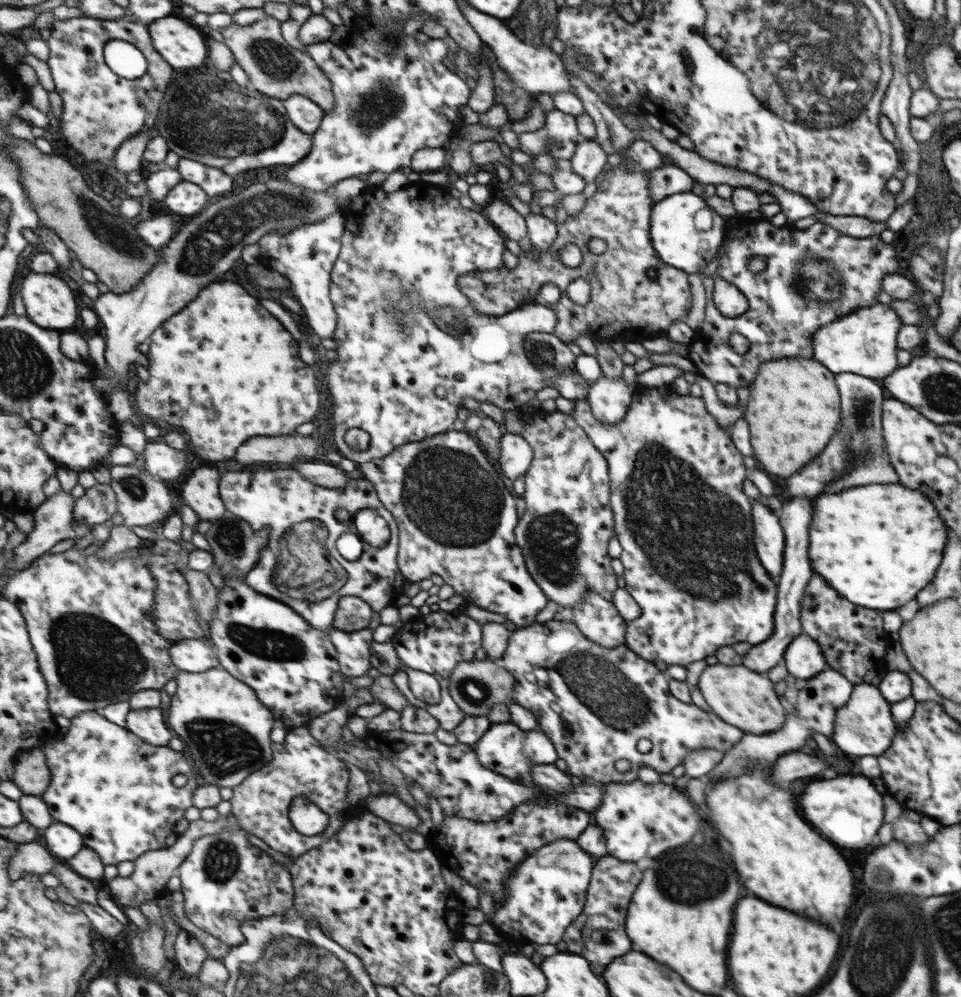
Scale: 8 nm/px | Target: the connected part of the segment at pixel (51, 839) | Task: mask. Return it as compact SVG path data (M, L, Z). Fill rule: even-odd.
M55 823L51 828L43 831L46 846L62 861L75 858L86 848L84 837L72 826Z

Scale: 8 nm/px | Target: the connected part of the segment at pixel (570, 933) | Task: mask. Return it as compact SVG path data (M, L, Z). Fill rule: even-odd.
M608 854L597 859L593 868L592 882L589 883L585 908L577 916L576 922L565 932L563 939L568 946L566 951L585 957L597 974L602 975L613 958L624 956L632 948L632 942L624 928L624 922L626 922L628 904L630 904L633 892L638 888L640 880L642 880L642 872L636 864L620 862L618 857Z

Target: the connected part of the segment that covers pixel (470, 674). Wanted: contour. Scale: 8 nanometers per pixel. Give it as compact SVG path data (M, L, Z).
M501 660L462 661L456 665L449 678L449 693L456 704L472 716L487 716L493 705L509 703L515 685L514 677L506 670Z

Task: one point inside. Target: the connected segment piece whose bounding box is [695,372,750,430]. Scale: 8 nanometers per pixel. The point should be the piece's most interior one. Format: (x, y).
(726, 416)

